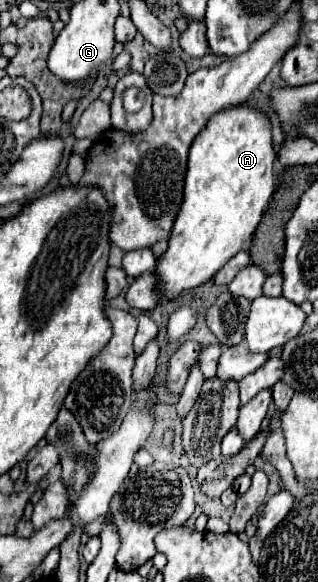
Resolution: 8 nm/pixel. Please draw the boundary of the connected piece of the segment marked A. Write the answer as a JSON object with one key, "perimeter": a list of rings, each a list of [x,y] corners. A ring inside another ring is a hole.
{"perimeter":[[[240,103],[212,115],[204,131],[194,139],[188,155],[184,185],[184,205],[176,217],[176,227],[168,239],[168,251],[156,263],[156,275],[164,287],[164,299],[172,299],[186,289],[194,289],[216,275],[216,271],[240,251],[258,227],[274,193],[274,161],[270,115],[260,107]]]}

